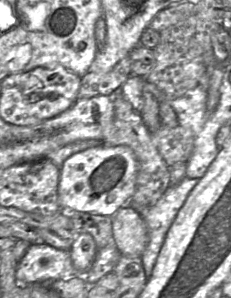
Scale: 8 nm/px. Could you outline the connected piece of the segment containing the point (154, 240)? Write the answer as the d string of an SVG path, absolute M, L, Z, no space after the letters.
M184 177L179 183L170 185L153 206L139 211L148 229L148 244L141 256L146 280L151 277L155 262L170 226L197 182L197 179Z

